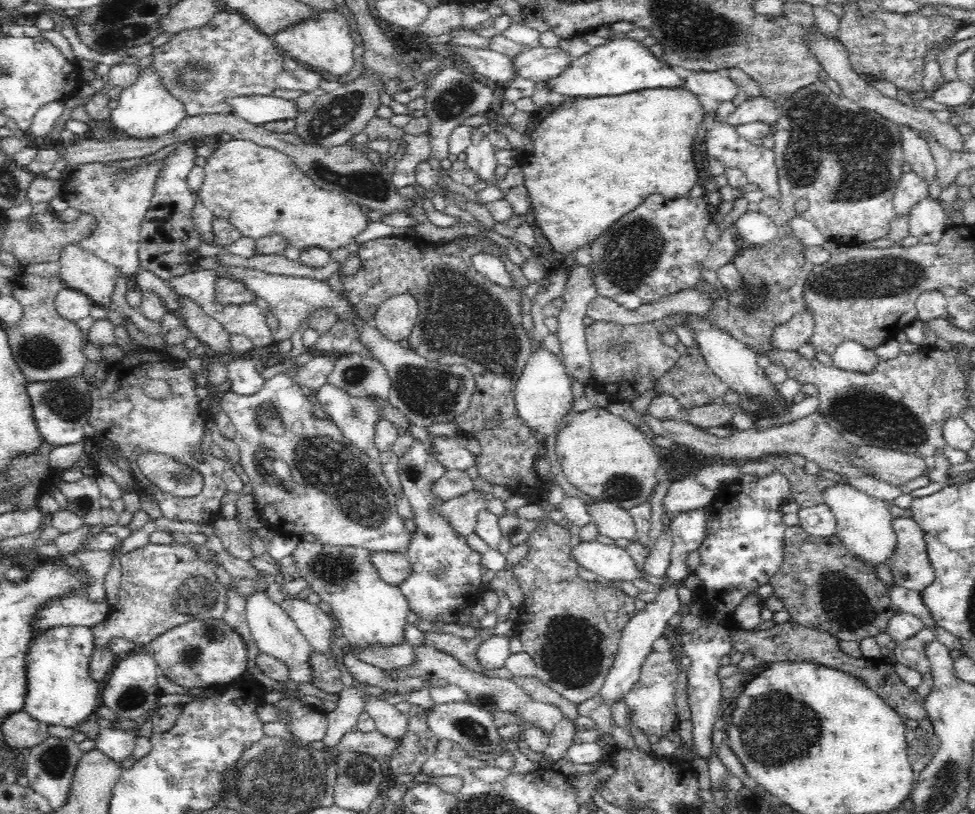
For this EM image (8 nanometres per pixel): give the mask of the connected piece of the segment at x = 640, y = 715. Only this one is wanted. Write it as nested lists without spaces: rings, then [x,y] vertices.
[[[652,651],[641,664],[639,680],[632,686],[632,689],[625,695],[625,702],[630,708],[630,720],[636,728],[640,728],[648,736],[666,736],[668,732],[678,731],[678,712],[674,702],[674,692],[678,679],[678,667],[672,655],[666,651]]]

